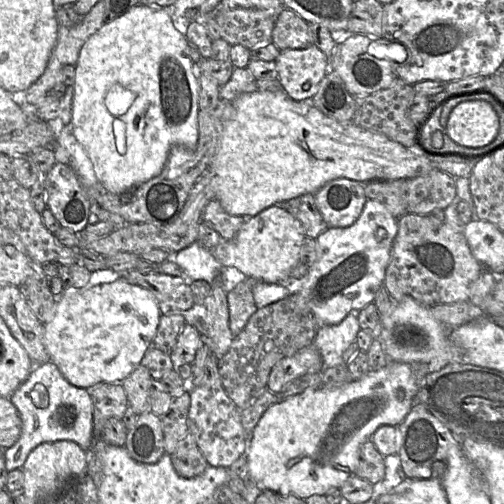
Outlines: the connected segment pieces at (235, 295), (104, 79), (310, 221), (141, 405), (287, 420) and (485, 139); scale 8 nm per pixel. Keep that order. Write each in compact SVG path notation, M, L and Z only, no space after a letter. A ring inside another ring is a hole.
M246 279L237 288L227 293L229 309L229 328L231 333L238 335L246 326L249 318L258 310L252 295L252 281Z
M138 4L125 14L108 24L104 24L92 35L80 50L75 65L74 97L72 103L71 132L83 146L89 156L98 181L110 193L125 194L134 187L158 176L166 165L170 150L174 145L182 145L194 150L198 144L198 112L199 112L199 82L196 64L189 57L189 42L172 22L167 11L154 10L149 6Z
M312 193L288 200L286 210L300 222L307 238L317 239L328 228L316 207L314 194Z
M141 364L122 382L129 406L138 415L151 411L149 402L151 381L149 370Z
M389 361L380 370L368 371L363 377L355 379L341 387L335 389L309 388L300 394L286 397L278 403L271 405L263 413L258 424L255 426L254 430L249 436L248 450L246 453L248 463L248 478L261 489L270 490L282 496L297 496L302 500L305 500L313 495L325 495L331 488L340 489L340 487L350 476L355 475L359 465L359 452L361 445L365 441L371 440L372 435L380 426L391 425L397 427L404 421L414 405L415 395L420 387L423 386L424 378L425 377L421 377L420 372L417 374L417 370L415 370L411 364Z
M481 99L459 103L450 113L445 132L456 144L468 148L488 147L499 131L499 116Z

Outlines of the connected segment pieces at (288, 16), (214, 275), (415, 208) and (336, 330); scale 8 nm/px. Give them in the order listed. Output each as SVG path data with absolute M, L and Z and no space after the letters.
M284 8L276 18L272 42L280 51L308 47L311 45L308 23L293 10Z
M197 241L171 255L189 281L204 280L213 284L221 275L223 266L216 260L212 251Z
M438 169L405 182L408 213L427 215L435 209L445 210L457 196L455 178Z
M349 313L344 320L335 325L320 326L314 340L323 365L334 367L343 363L343 353L350 344L356 342L361 327L355 313Z

